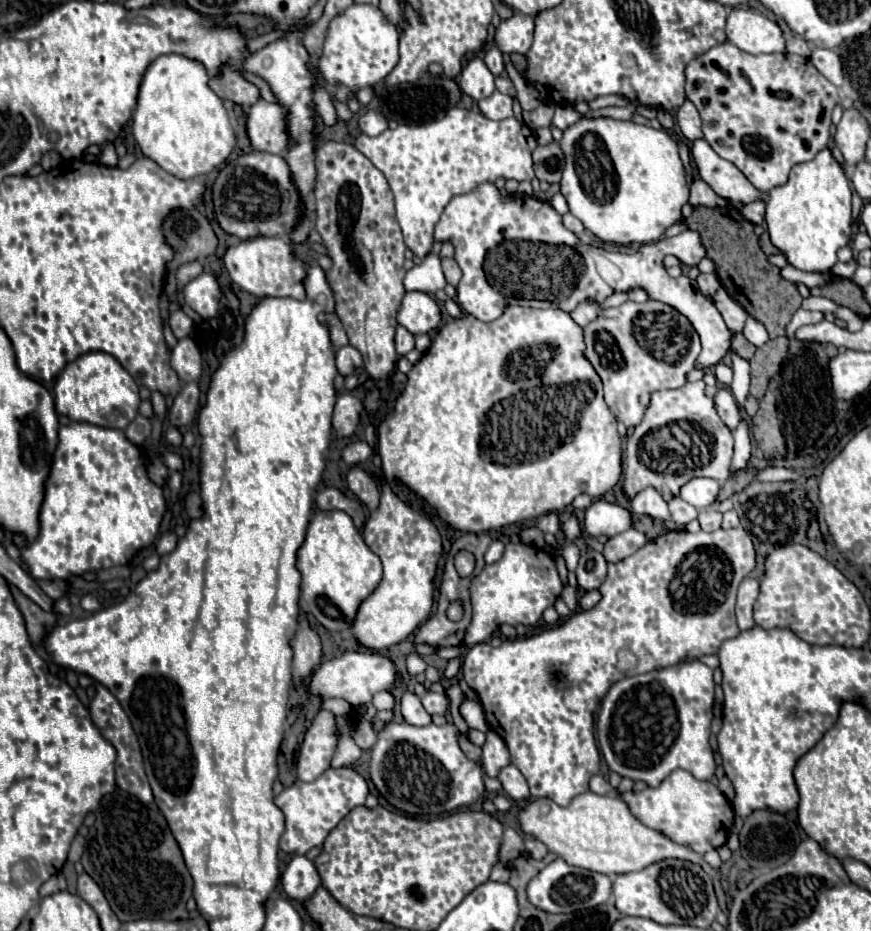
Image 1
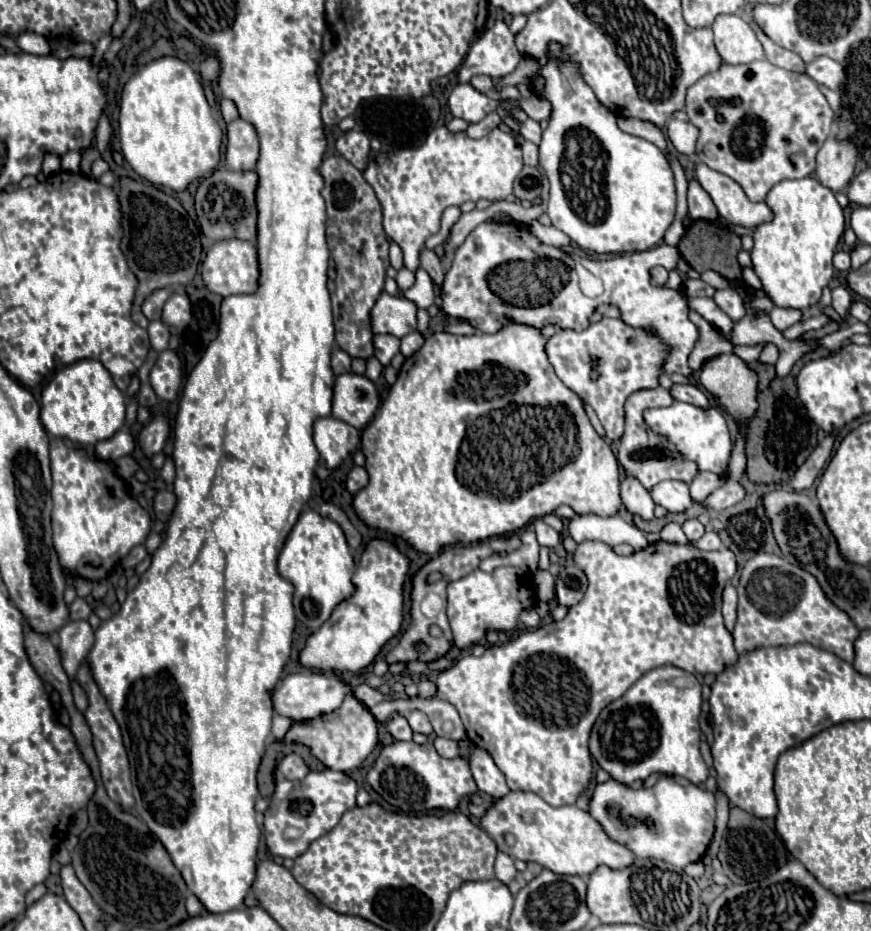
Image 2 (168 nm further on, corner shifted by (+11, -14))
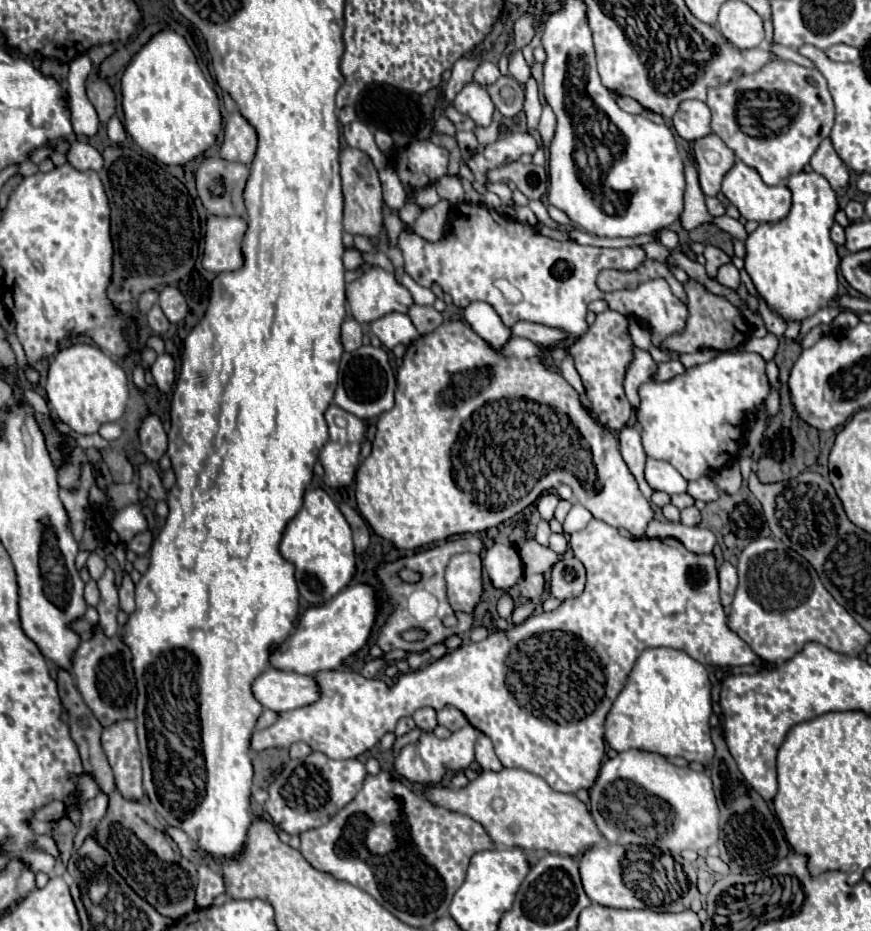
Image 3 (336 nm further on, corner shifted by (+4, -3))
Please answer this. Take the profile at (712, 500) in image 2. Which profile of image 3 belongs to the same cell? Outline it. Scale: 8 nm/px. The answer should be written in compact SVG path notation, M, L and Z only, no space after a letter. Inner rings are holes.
M699 477L695 481L689 481L689 495L693 495L695 499L701 499L705 503L709 501L717 501L721 497L721 489L715 485L715 481L711 477Z

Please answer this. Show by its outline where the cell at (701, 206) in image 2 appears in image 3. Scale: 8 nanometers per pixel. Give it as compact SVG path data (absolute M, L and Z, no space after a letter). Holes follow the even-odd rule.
M707 135L695 141L693 157L699 171L701 191L707 197L715 197L721 189L723 175L735 163L735 153L729 147L725 147L725 143L717 135Z

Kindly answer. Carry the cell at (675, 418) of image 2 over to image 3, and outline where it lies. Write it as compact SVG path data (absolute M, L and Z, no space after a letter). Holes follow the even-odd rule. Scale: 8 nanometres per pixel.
M719 353L713 361L699 367L687 369L687 373L677 375L673 381L645 383L639 387L641 405L637 409L637 423L641 429L641 439L645 453L653 459L671 463L687 481L699 479L703 475L713 475L723 465L737 459L743 447L745 415L769 395L769 381L765 375L765 361L755 353Z

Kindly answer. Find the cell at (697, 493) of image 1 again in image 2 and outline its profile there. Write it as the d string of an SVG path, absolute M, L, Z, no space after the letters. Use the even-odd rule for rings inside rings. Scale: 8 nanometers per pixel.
M664 480L658 482L652 490L650 496L654 504L664 506L668 512L684 512L686 508L692 506L692 498L688 492L688 484L676 482L676 480Z

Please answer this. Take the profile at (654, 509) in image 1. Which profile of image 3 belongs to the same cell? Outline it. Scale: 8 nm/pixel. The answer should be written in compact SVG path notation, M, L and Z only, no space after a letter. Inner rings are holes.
M625 427L625 429L621 429L621 433L619 433L619 445L621 445L623 461L627 463L631 475L637 479L643 497L645 499L651 499L653 489L649 487L649 483L645 481L645 475L643 475L647 453L643 451L643 443L641 443L639 429L637 427Z

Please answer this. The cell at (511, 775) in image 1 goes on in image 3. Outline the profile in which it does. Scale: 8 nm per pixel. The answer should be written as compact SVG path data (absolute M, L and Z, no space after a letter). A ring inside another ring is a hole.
M479 735L477 743L475 743L475 759L481 765L481 769L485 769L485 771L501 771L503 769L499 757L493 751L493 743L487 735Z

